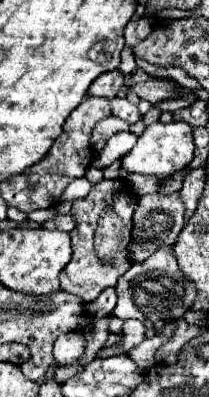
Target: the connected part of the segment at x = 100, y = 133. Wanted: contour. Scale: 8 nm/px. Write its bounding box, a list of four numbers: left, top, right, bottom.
[92,117,130,152]

